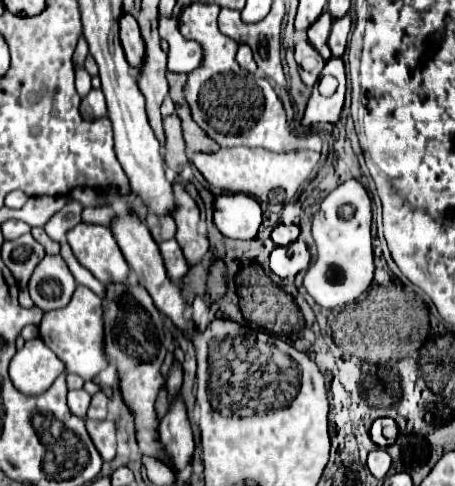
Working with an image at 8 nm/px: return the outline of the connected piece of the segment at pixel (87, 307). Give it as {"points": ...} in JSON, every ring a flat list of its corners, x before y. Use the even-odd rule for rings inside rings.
{"points":[[76,286,68,306,44,314,40,322,40,338,60,360,64,360,66,366,87,366,90,380,108,366,108,358,102,352,102,300,86,286]]}

